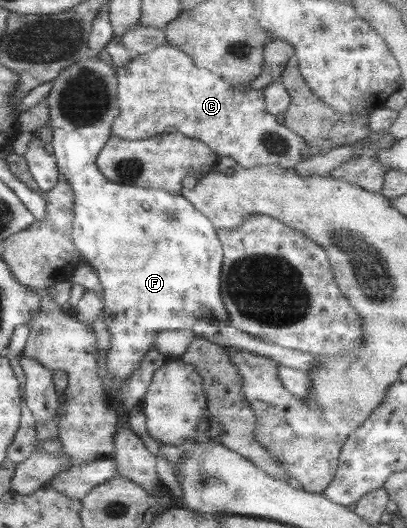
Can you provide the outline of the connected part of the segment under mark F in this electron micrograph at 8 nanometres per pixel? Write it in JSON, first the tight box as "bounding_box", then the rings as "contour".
{"bounding_box":[46,57,230,422],"contour":[[[91,57],[64,69],[53,81],[52,90],[46,97],[49,107],[47,123],[52,132],[52,155],[56,158],[60,174],[68,180],[74,196],[73,242],[87,264],[94,268],[101,284],[101,320],[109,329],[111,338],[111,349],[105,357],[108,371],[114,380],[112,386],[109,386],[109,394],[115,400],[120,420],[125,422],[130,416],[122,406],[120,390],[132,372],[136,371],[145,354],[154,348],[157,332],[191,329],[199,320],[230,324],[221,302],[224,252],[218,229],[183,195],[158,188],[117,185],[103,176],[97,168],[96,158],[111,138],[113,121],[120,111],[115,70],[103,60]]]}

